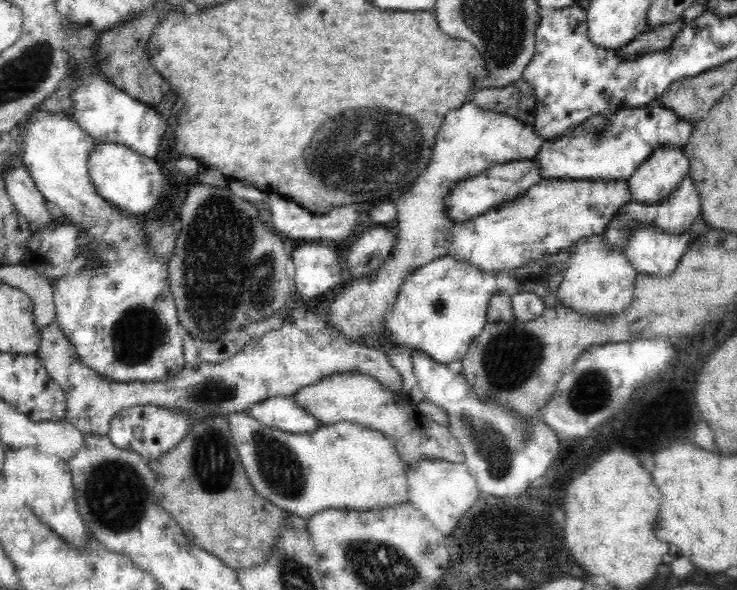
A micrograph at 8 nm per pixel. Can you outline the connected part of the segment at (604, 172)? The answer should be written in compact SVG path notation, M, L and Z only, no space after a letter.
M658 101L646 107L620 108L607 115L598 113L553 141L544 141L533 161L544 180L627 180L657 146L672 145L684 150L695 124L679 118Z

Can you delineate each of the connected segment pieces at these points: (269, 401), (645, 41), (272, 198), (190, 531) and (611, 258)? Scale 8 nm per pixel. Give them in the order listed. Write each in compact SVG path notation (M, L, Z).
M294 395L265 398L251 406L247 412L264 426L279 428L288 433L312 432L320 425L312 413L296 403Z
M682 17L675 20L674 24L664 24L660 28L646 30L641 35L632 39L632 42L626 44L625 47L618 49L618 55L623 60L632 60L632 57L638 56L640 53L653 53L657 50L665 50L666 47L672 44L674 37L684 23Z
M278 194L268 196L268 206L272 212L272 222L278 232L286 234L292 240L316 240L316 238L328 238L328 240L340 240L344 244L348 243L348 238L354 234L354 226L360 214L356 212L356 207L352 204L342 205L333 208L330 212L316 214L292 200L284 200Z
M225 415L201 418L186 436L156 460L147 461L154 473L153 496L168 515L177 520L185 537L194 545L207 550L228 567L236 570L250 568L270 558L271 548L279 537L287 515L278 506L267 501L252 487L238 451L234 446L228 420Z
M604 235L581 238L568 249L568 266L555 292L557 304L588 317L621 313L631 303L637 273L625 253L612 249Z

